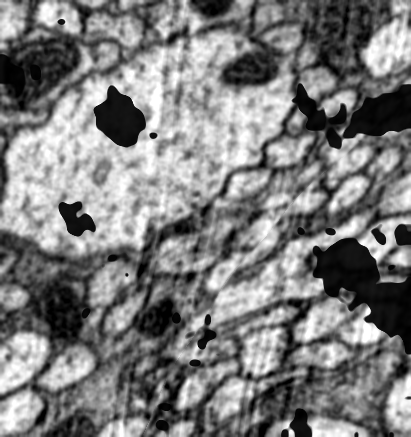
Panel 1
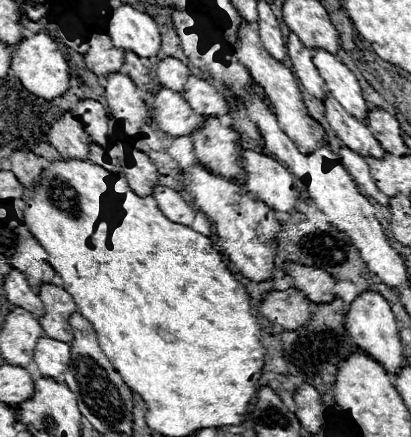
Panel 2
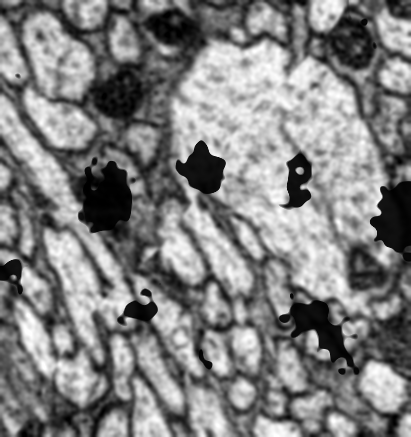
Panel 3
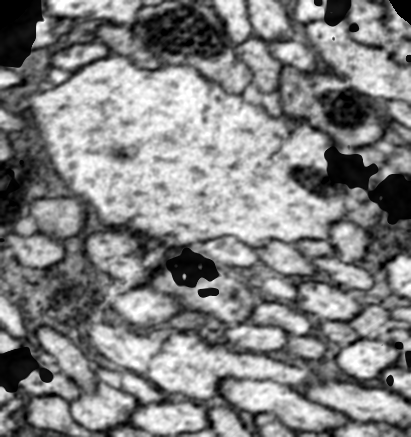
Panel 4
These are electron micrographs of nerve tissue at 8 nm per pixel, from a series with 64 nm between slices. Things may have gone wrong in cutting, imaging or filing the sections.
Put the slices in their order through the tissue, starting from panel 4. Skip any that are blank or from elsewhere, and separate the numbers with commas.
4, 1, 2, 3

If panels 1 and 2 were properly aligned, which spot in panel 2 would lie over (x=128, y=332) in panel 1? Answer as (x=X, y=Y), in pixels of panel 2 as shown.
(x=346, y=275)

